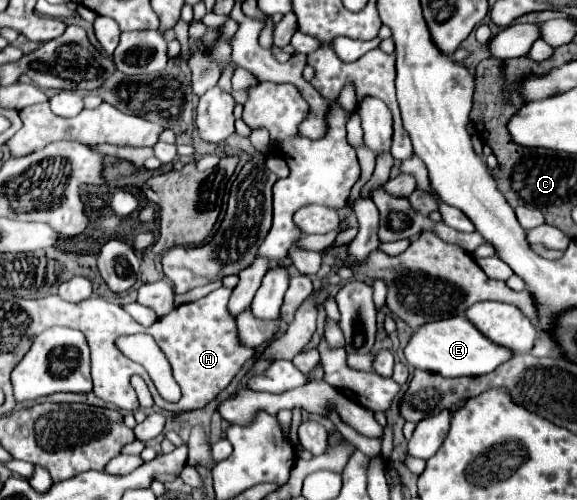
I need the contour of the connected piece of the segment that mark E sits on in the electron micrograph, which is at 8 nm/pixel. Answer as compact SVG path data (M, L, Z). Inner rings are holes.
M450 317L450 319L440 319L432 323L424 323L408 339L408 345L404 347L404 357L408 365L414 369L424 369L438 373L442 377L464 377L464 375L482 375L494 371L506 357L512 353L508 349L502 349L500 345L494 345L466 317Z

